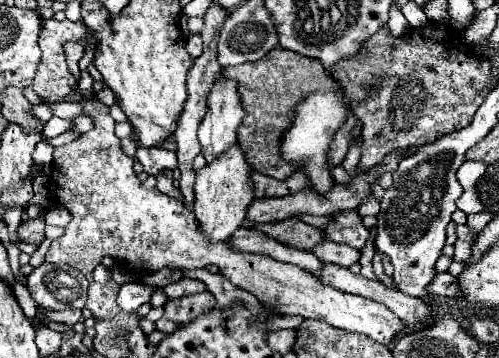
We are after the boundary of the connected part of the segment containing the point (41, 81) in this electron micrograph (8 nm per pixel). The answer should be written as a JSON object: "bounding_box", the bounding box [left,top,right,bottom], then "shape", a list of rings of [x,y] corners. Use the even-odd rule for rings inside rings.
{"bounding_box":[30,20,98,102],"shape":[[[44,20],[42,22],[40,38],[38,38],[38,46],[42,50],[42,60],[38,64],[38,72],[36,72],[30,88],[40,98],[44,98],[46,102],[66,102],[66,98],[76,92],[78,80],[66,66],[66,54],[64,54],[64,44],[66,42],[76,42],[76,44],[82,44],[82,46],[90,44],[92,48],[98,46],[98,38],[94,36],[94,32],[90,32],[90,28],[86,28],[86,24],[82,20],[78,20],[78,22],[72,22],[72,20],[62,20],[62,22]]]}

